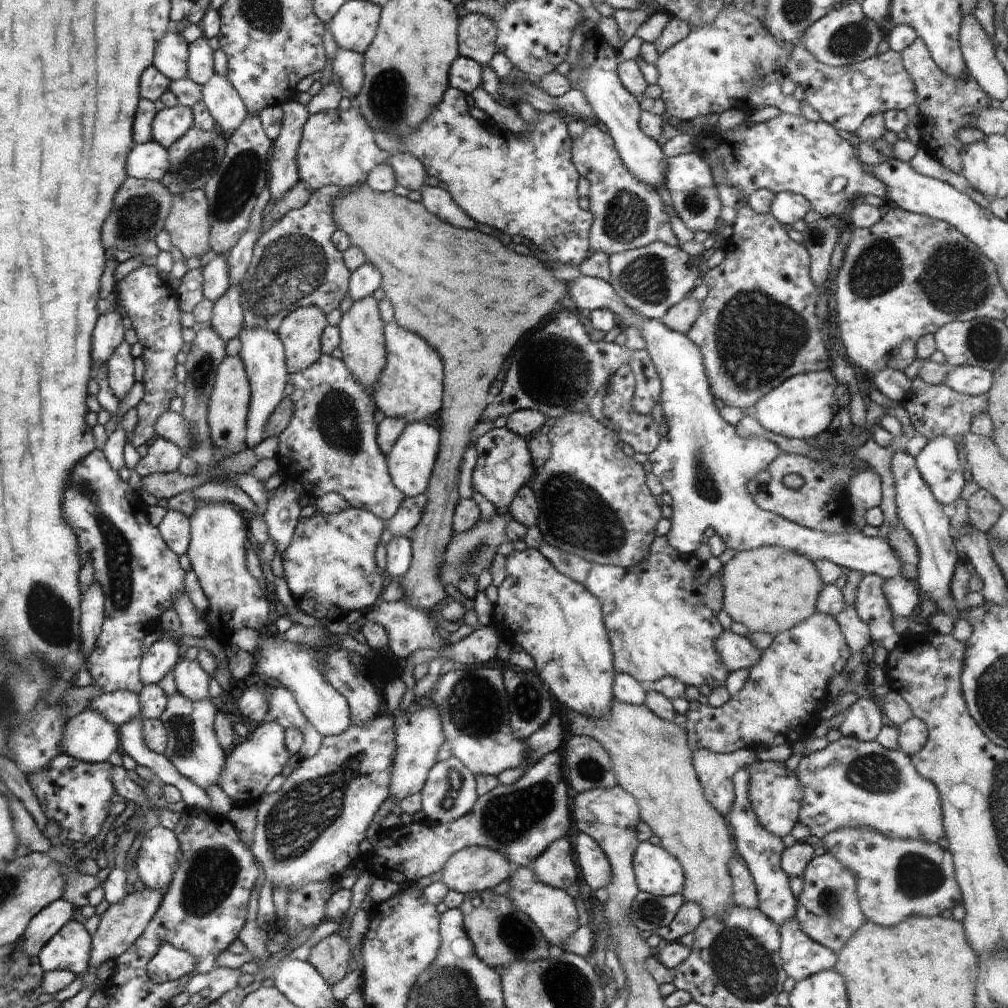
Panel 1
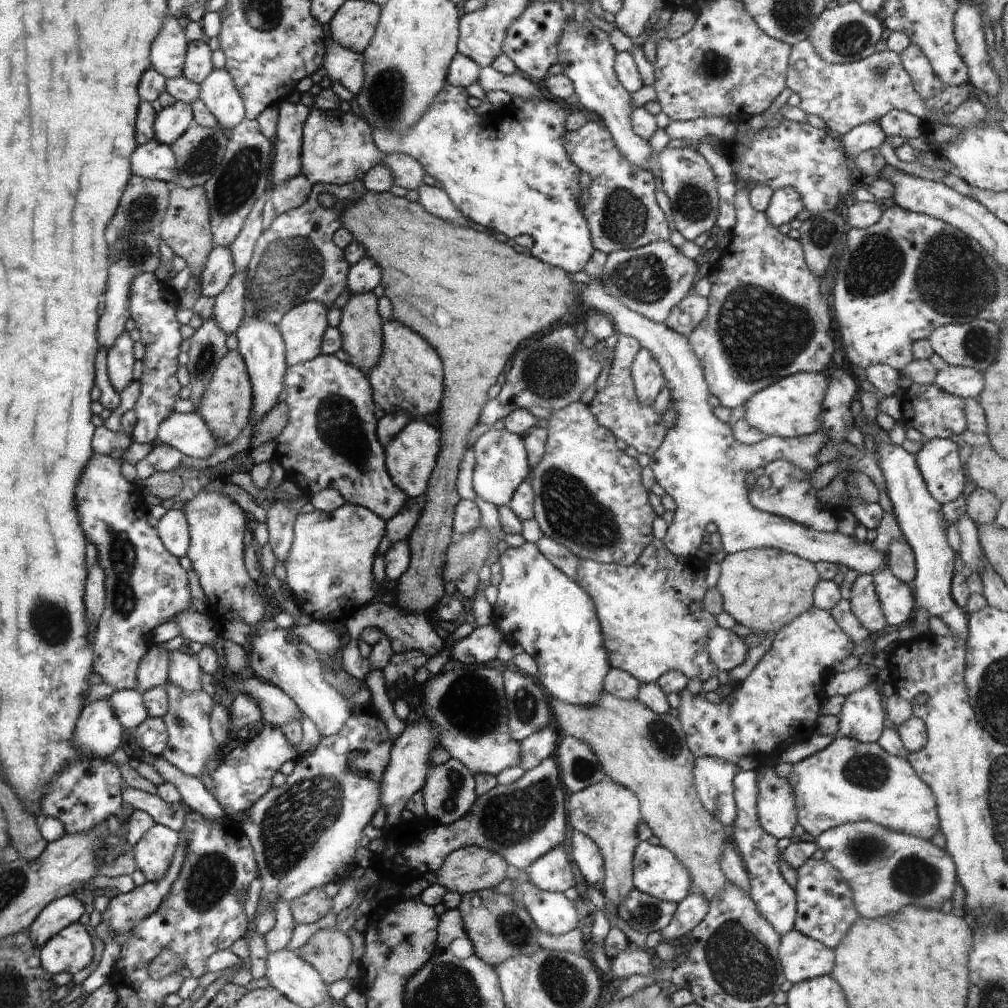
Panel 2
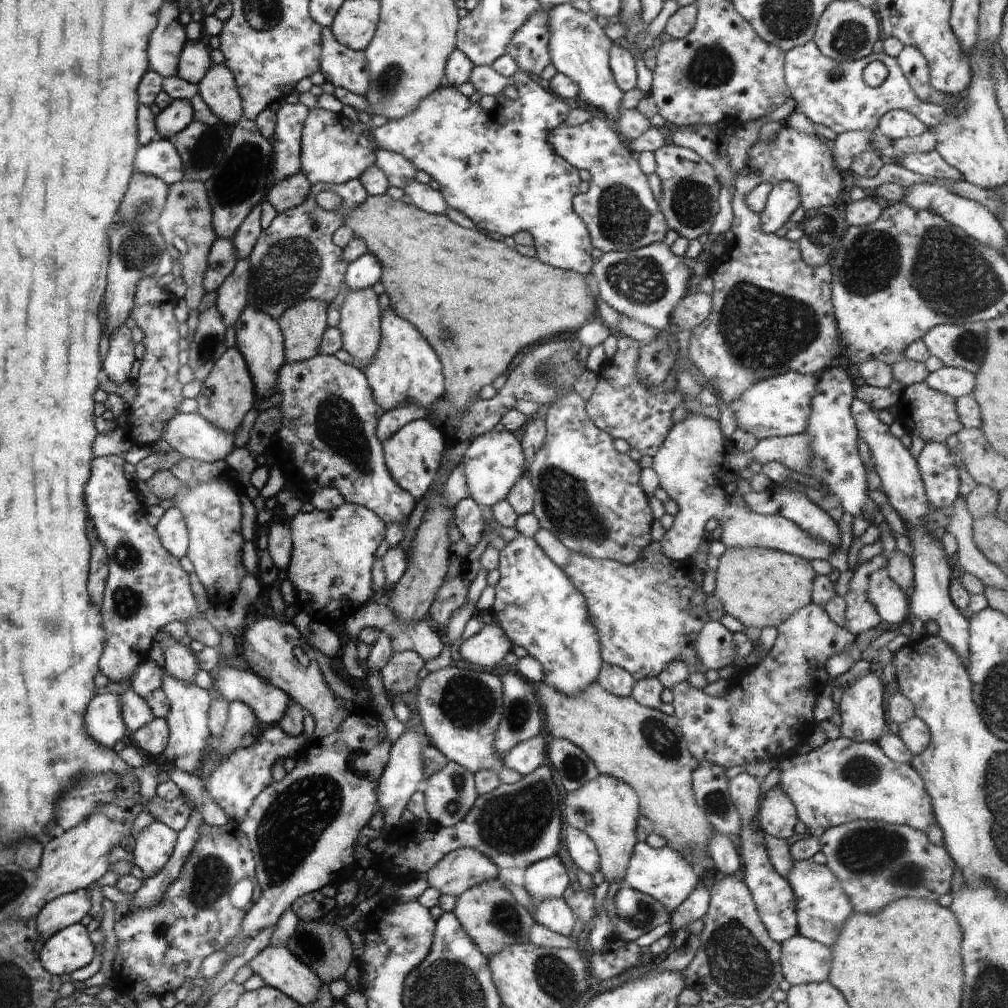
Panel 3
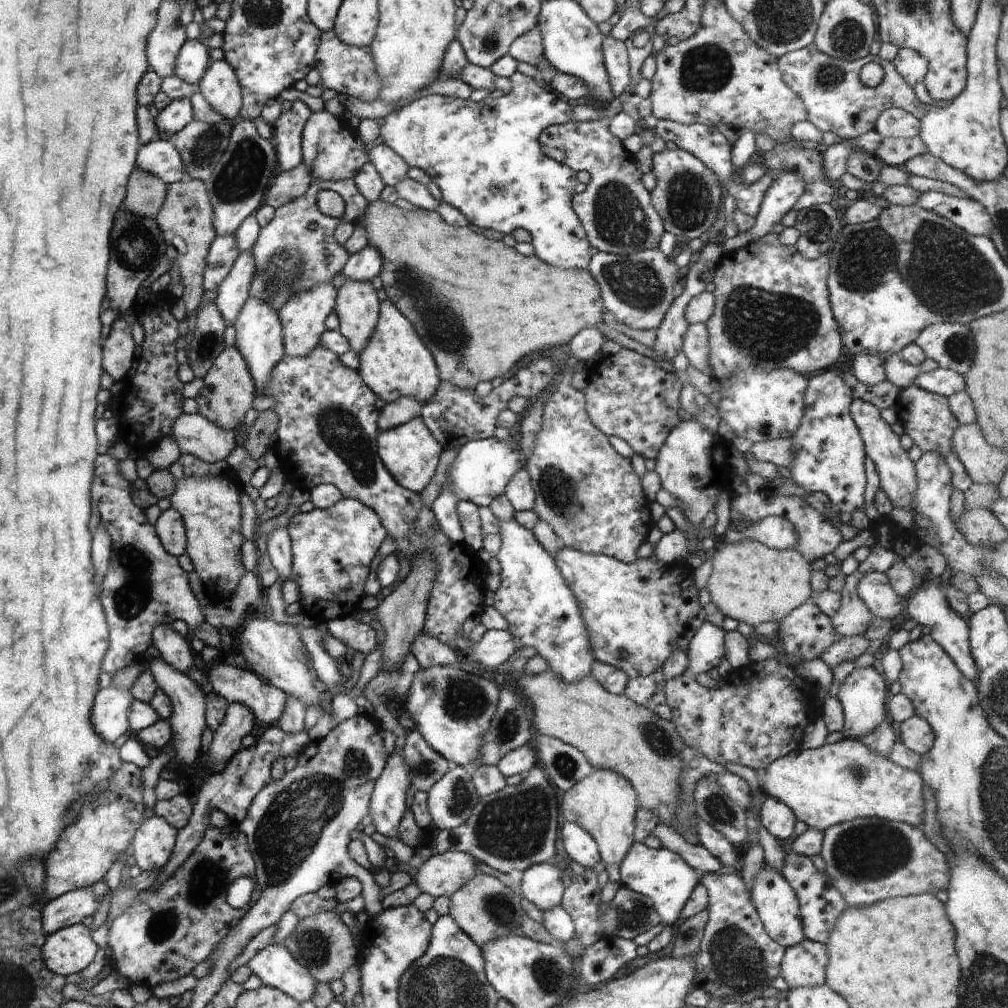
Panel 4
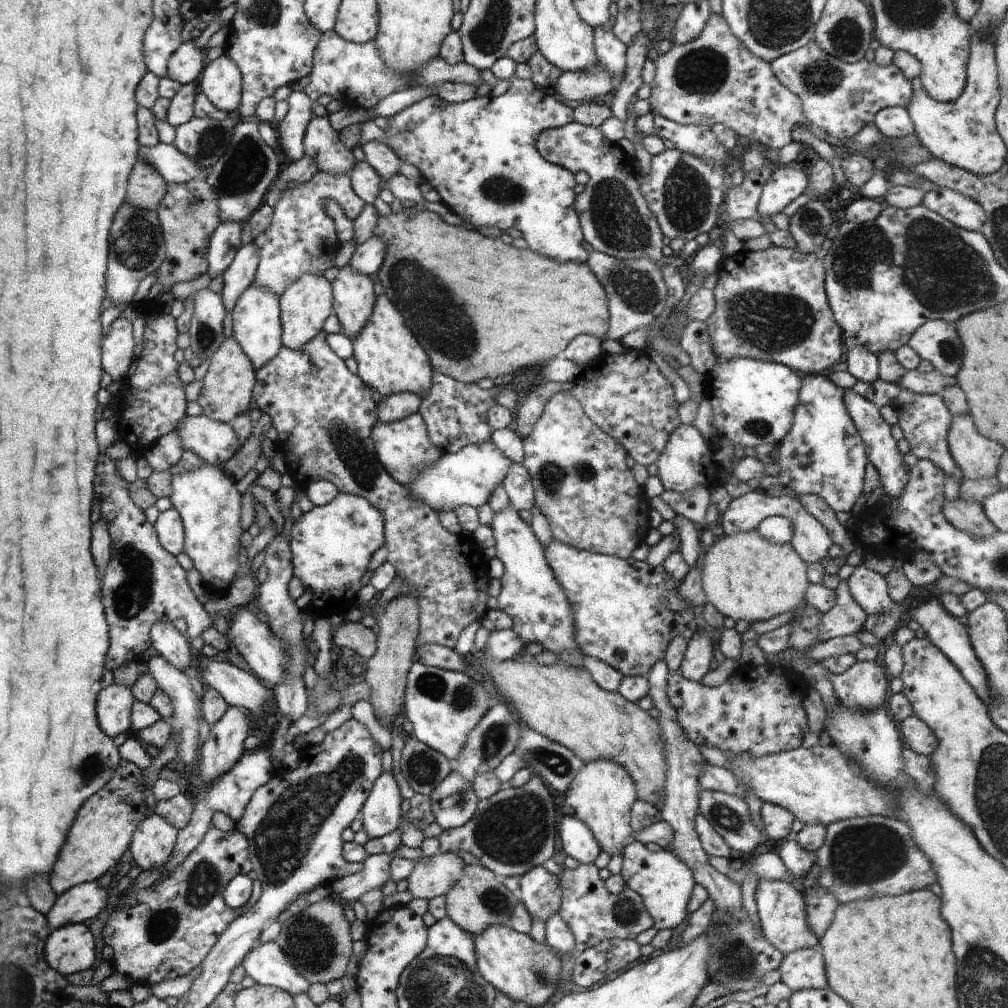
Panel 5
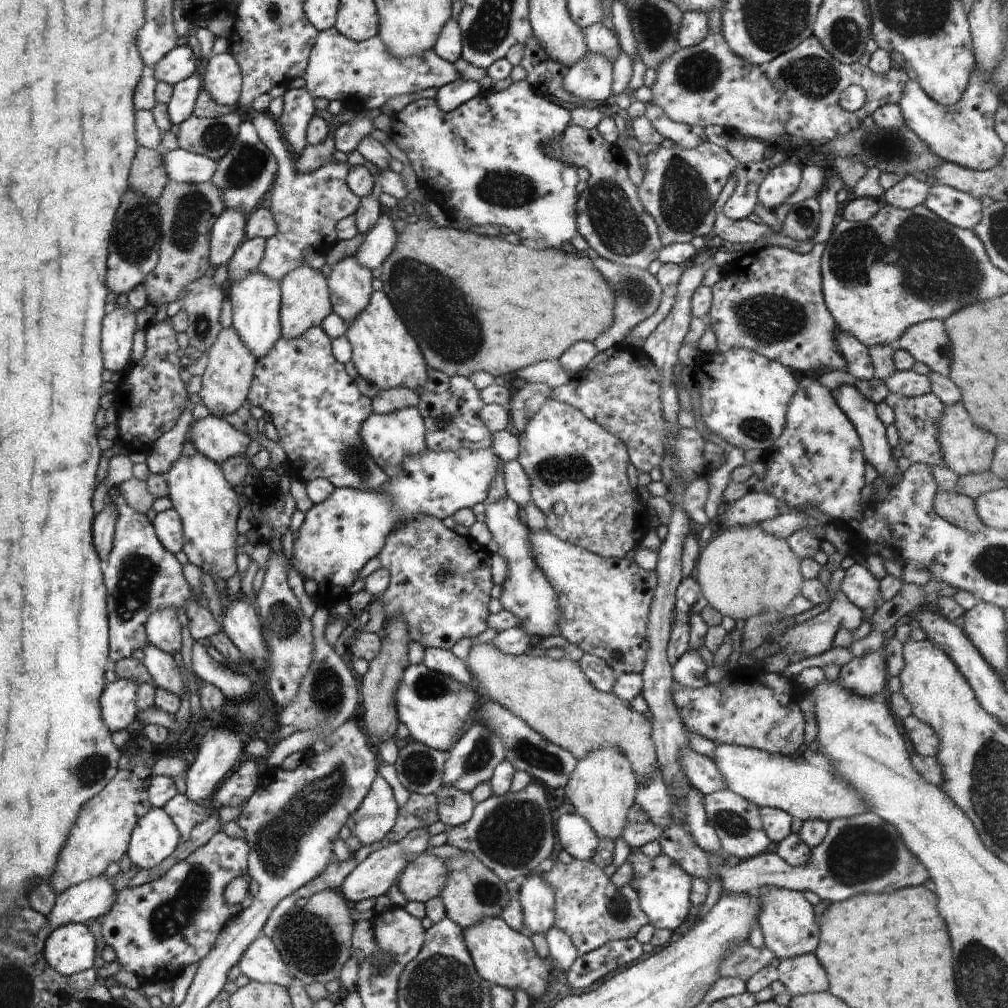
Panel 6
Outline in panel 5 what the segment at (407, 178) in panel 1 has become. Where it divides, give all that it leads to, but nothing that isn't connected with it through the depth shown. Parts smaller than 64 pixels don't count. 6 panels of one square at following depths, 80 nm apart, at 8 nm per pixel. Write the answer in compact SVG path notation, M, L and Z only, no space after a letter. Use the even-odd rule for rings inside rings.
M367 142L361 147L365 154L365 160L386 184L392 177L400 174L402 161L388 145L379 142Z

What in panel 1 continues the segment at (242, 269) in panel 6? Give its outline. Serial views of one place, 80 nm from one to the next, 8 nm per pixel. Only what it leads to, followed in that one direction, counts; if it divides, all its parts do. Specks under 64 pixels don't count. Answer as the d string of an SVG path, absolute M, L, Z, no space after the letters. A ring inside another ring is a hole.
M241 286L229 289L214 303L211 327L224 339L232 340L243 329L244 311L240 304Z

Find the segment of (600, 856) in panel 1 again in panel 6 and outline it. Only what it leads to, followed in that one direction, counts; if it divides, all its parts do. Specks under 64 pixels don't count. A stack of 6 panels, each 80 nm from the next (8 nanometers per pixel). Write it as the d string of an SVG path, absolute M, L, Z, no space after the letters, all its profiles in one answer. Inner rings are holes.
M562 810L555 830L563 850L572 858L590 861L594 856L599 838L585 818Z

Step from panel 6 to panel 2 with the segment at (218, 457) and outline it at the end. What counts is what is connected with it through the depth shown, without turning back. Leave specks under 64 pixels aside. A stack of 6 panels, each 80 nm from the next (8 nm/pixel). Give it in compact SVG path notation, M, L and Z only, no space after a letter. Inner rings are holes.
M196 412L172 413L159 426L160 443L177 448L194 458L208 458L218 442L203 418Z

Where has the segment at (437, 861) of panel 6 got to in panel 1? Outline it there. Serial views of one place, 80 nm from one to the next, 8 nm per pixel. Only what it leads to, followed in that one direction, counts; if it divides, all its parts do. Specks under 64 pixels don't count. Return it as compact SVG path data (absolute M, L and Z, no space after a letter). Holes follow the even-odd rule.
M472 845L461 851L455 852L441 870L441 880L449 890L461 893L476 893L486 889L493 889L510 878L510 861L500 851L485 847Z

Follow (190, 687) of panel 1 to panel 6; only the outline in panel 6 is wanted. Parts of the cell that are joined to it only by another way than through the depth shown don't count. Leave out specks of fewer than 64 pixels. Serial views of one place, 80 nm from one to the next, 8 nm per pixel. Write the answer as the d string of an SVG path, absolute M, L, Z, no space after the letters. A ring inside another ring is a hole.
M164 609L162 612L152 613L146 622L148 642L168 654L180 650L180 624L176 618L176 611Z

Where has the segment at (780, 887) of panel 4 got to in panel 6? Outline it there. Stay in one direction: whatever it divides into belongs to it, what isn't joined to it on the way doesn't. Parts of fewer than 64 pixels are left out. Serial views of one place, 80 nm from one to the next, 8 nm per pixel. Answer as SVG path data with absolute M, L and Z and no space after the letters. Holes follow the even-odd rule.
M764 885L759 891L759 900L757 920L763 932L764 945L777 956L778 960L815 954L819 943L819 926L813 905L804 897L802 891Z

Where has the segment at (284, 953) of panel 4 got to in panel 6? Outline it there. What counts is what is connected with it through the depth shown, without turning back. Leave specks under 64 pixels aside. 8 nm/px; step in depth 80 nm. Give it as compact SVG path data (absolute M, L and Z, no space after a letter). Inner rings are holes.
M263 933L250 943L237 965L250 981L274 983L286 989L297 980L289 973L272 939Z

